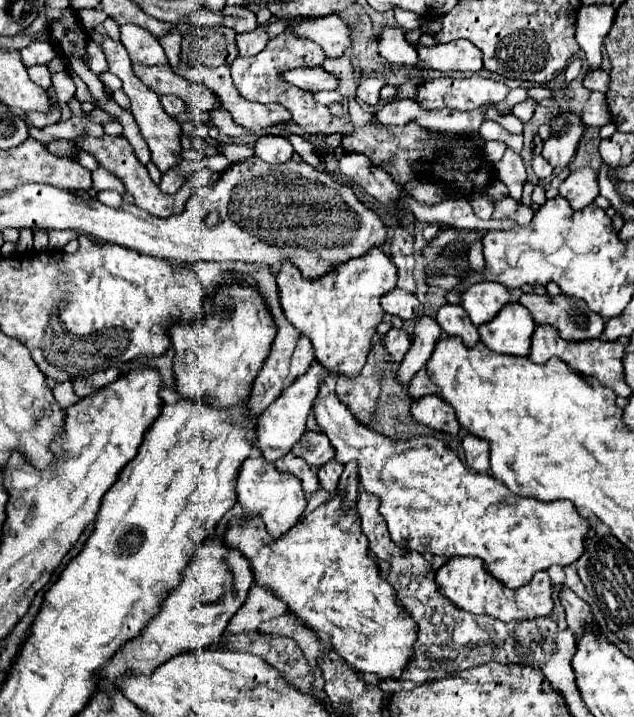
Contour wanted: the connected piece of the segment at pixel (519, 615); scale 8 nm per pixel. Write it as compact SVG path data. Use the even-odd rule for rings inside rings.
M452 557L442 569L436 573L438 587L444 589L444 597L450 599L456 607L470 611L470 613L484 613L496 617L500 621L514 621L514 619L534 619L544 617L552 611L552 581L546 571L540 571L532 577L532 581L518 589L508 589L504 583L488 575L484 571L482 559L476 557Z

